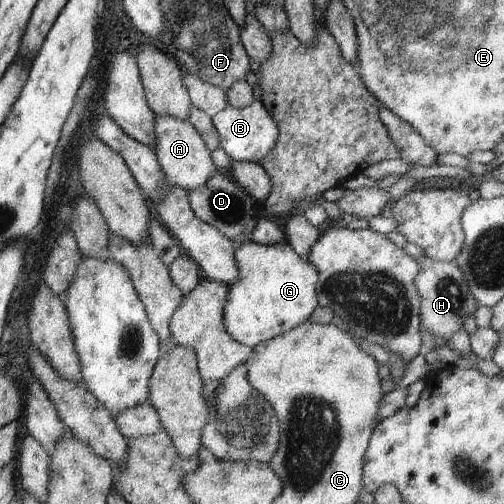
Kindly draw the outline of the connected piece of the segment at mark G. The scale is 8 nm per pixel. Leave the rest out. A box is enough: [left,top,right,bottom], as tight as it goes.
[224,239,318,349]

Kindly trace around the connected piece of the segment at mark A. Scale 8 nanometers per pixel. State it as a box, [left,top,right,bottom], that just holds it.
[153,113,218,192]

